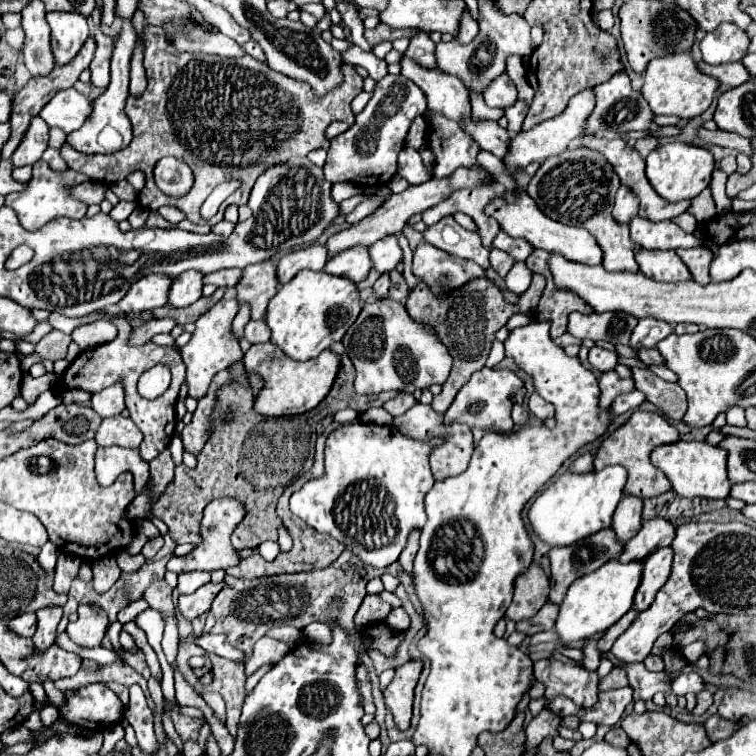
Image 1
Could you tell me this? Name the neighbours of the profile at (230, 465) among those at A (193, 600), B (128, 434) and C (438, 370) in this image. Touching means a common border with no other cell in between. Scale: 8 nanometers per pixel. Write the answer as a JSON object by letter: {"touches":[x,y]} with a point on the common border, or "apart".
{"A":"apart","B":"apart","C":{"touches":[354,380]}}

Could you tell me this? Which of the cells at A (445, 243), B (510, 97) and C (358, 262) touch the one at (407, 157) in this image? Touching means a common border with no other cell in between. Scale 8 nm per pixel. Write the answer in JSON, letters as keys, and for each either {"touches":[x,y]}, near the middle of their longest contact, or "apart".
{"A":"apart","B":"apart","C":"apart"}

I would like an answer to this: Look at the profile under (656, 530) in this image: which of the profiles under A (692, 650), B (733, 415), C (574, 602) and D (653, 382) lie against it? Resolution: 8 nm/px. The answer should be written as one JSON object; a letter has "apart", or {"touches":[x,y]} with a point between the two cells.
{"A":"apart","B":"apart","C":{"touches":[629,560]},"D":"apart"}

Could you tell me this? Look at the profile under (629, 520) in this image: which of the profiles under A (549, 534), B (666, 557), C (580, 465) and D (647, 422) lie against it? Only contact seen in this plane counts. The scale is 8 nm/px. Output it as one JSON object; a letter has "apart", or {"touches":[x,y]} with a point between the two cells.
{"A":{"touches":[614,510]},"B":"apart","C":"apart","D":{"touches":[635,495]}}

